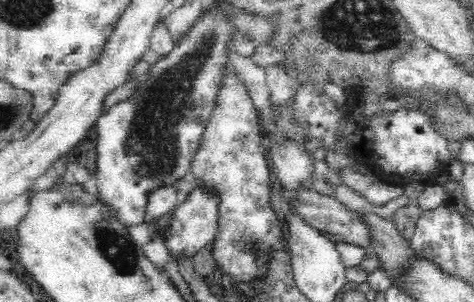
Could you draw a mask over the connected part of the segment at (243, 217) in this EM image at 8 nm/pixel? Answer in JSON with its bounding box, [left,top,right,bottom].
[190,59,287,286]

